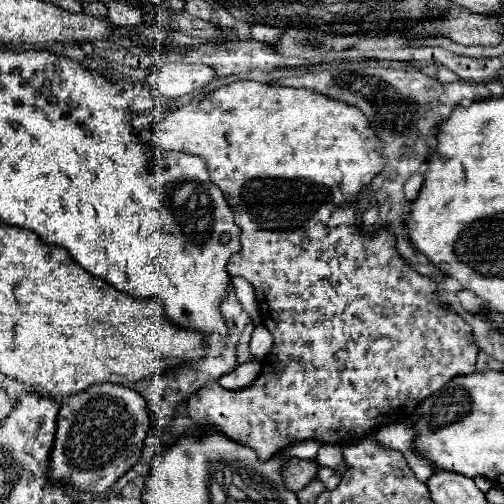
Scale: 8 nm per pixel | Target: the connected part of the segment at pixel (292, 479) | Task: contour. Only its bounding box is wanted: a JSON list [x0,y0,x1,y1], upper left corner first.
[284,460,318,492]

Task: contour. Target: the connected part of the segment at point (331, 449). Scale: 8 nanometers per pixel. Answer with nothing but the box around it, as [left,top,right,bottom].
[316,444,346,472]

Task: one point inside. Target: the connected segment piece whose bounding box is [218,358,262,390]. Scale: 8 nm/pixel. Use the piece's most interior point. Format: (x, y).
(245, 374)

